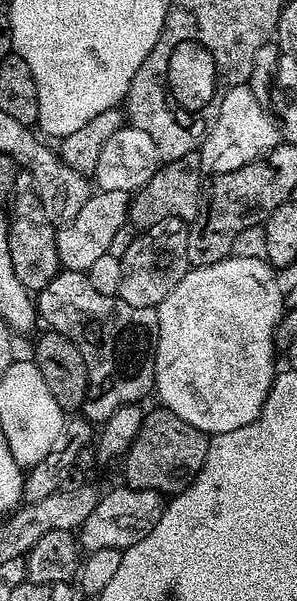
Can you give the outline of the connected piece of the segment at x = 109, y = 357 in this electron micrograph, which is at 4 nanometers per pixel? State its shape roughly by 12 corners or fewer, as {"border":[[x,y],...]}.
{"border":[[60,271],[44,326],[87,368],[82,416],[108,421],[155,387],[159,314]]}

